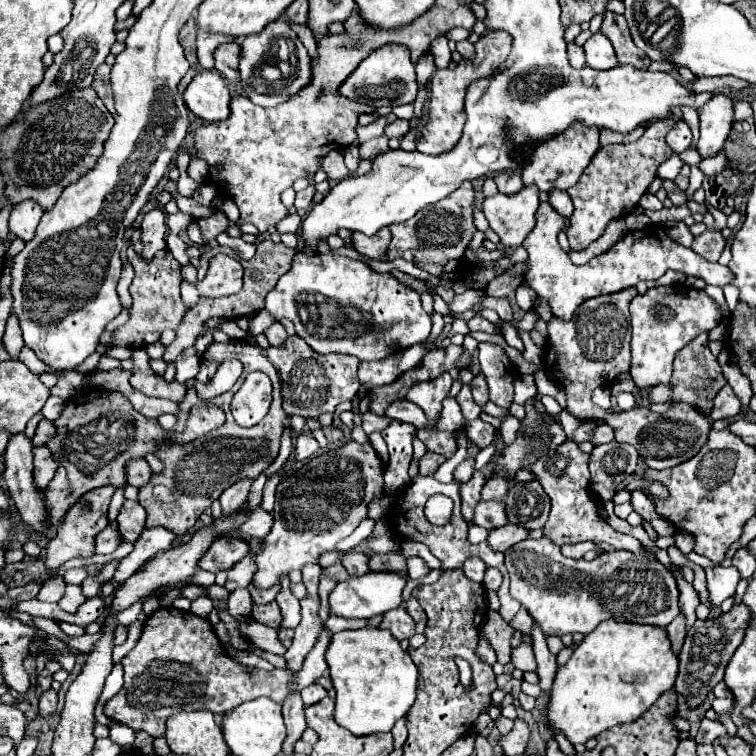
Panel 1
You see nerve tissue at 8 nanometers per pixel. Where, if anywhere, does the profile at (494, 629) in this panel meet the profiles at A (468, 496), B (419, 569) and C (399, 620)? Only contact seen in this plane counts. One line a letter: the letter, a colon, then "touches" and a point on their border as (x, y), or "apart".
A: apart
B: apart
C: apart

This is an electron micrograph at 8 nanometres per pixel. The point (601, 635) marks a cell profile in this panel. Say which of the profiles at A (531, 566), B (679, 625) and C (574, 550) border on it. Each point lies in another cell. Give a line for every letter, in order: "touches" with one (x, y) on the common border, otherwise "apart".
A: touches (625, 621)
B: touches (670, 641)
C: apart

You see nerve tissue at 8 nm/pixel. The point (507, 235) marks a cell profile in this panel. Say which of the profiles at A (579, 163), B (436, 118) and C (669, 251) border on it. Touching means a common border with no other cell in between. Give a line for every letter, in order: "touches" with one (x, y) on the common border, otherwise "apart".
A: touches (533, 184)
B: apart
C: touches (534, 225)

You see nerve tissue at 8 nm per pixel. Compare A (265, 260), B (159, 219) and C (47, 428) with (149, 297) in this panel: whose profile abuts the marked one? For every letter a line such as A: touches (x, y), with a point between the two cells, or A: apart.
A: touches (182, 319)
B: touches (153, 256)
C: apart

